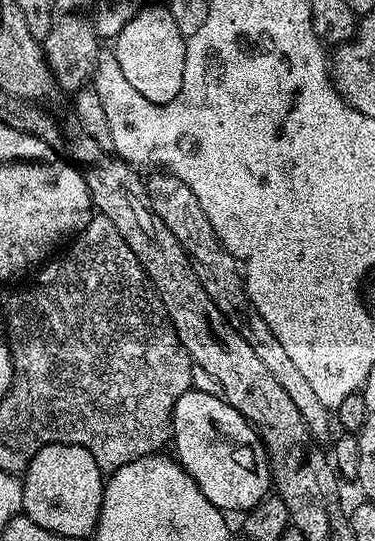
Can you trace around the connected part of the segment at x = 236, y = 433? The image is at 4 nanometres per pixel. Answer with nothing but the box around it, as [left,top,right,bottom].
[172,392,271,514]

